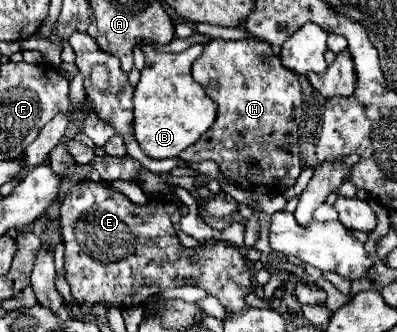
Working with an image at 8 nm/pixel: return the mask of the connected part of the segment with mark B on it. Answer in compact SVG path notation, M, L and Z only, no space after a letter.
M144 44L146 58L140 82L134 90L134 138L146 156L154 160L176 158L184 148L194 144L216 120L216 102L210 100L204 88L192 78L192 62L200 56L202 46L194 44L180 54L158 52L154 46Z

